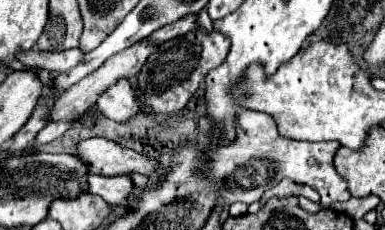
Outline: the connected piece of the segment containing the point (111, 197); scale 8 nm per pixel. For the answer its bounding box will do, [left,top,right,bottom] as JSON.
[88,176,134,206]

